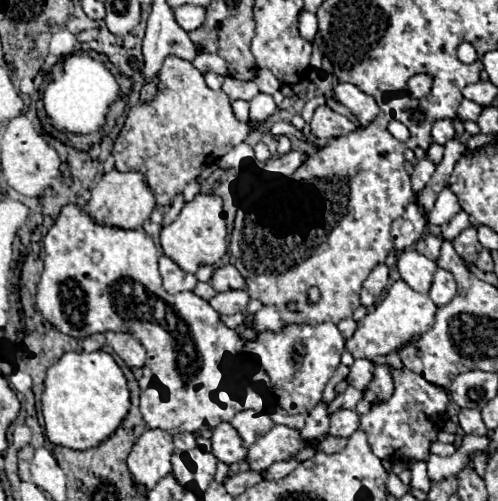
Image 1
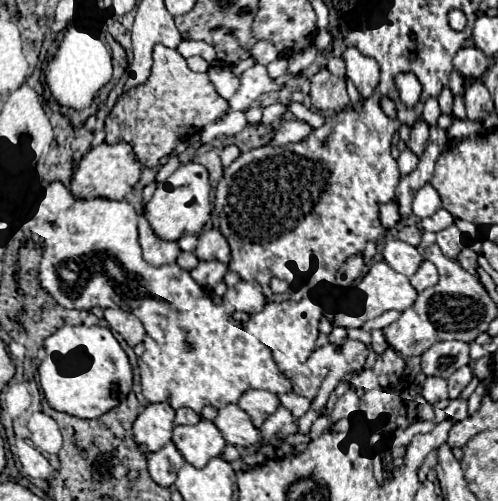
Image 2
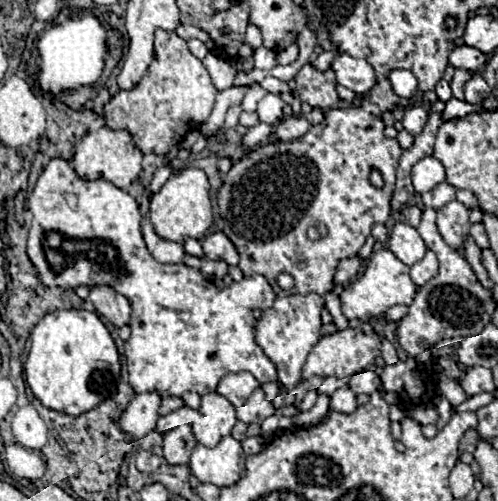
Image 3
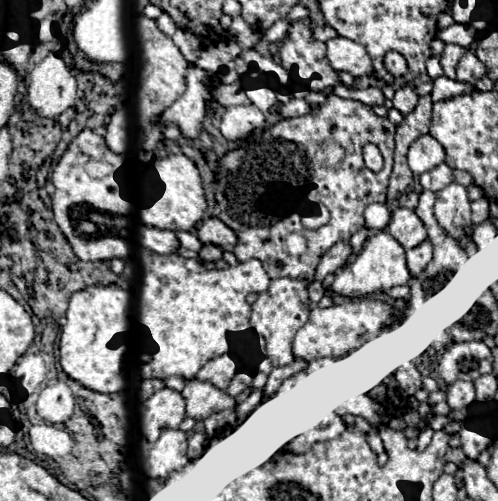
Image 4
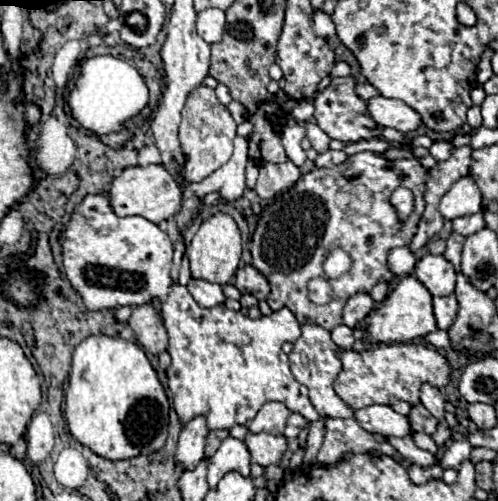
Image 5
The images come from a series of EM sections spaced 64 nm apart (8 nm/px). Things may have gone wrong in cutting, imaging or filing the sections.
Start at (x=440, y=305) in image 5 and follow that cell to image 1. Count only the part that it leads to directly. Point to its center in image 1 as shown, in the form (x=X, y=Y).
(x=444, y=288)

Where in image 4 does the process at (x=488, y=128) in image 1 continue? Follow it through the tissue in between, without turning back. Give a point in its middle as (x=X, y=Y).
(x=470, y=69)

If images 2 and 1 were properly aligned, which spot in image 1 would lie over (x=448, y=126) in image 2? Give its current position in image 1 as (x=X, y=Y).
(x=463, y=138)

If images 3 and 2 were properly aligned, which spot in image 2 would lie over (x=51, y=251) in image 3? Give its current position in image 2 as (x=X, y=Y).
(x=66, y=271)

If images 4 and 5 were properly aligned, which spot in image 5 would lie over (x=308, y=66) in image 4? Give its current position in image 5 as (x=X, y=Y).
(x=341, y=123)

